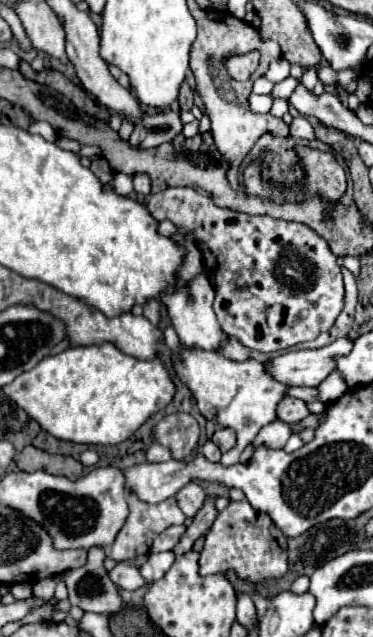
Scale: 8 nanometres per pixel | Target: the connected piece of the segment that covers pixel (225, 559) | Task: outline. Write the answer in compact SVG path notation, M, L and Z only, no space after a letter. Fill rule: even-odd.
M233 501L229 505L229 515L219 515L213 531L207 533L199 565L201 575L225 573L233 569L239 577L253 583L267 577L283 577L287 571L287 537L277 531L275 523L265 513L255 511L249 501Z

